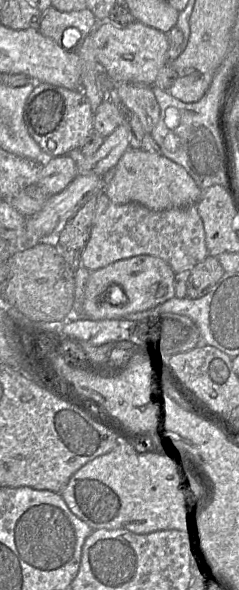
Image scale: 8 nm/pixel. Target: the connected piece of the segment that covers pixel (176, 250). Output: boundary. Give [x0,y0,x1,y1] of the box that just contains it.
[81,193,208,273]

